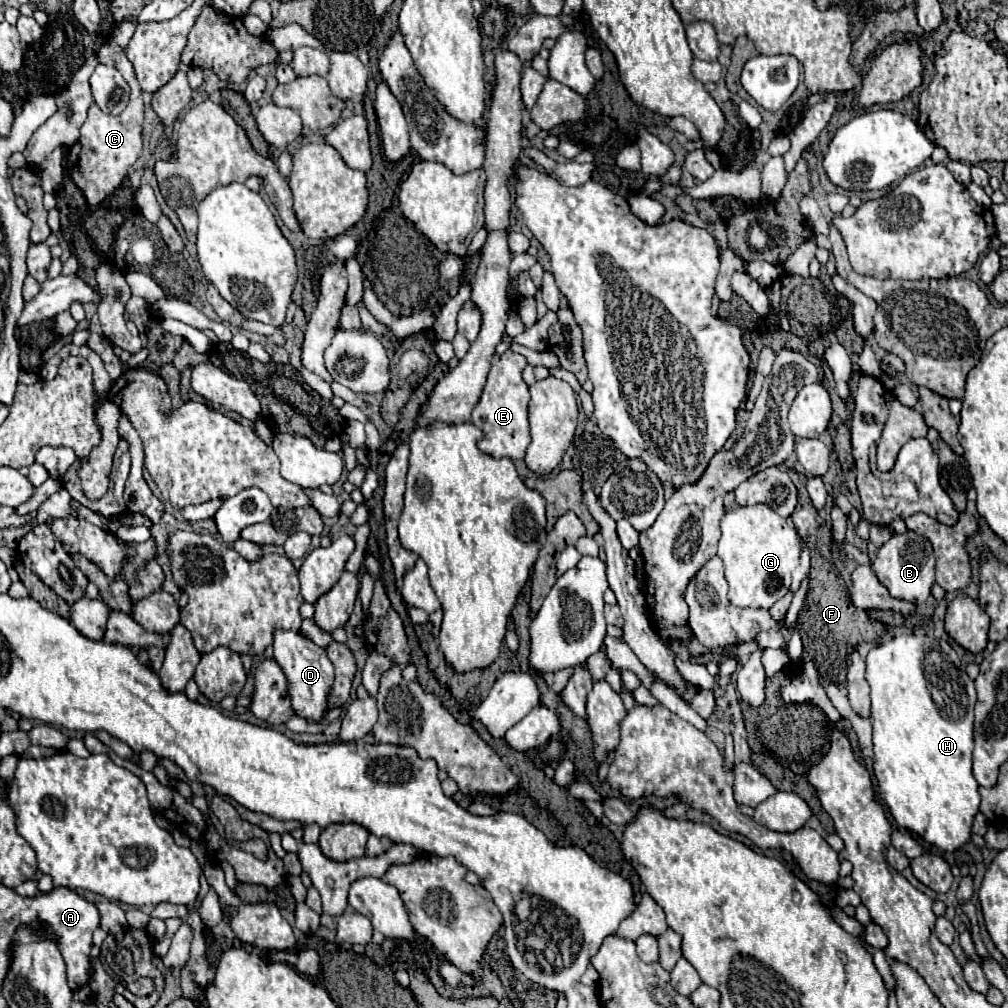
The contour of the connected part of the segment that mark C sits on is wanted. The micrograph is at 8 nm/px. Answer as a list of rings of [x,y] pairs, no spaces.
[[[106,41],[100,51],[98,57],[102,59],[102,63],[108,63],[112,67],[116,67],[123,78],[130,86],[130,102],[128,107],[120,113],[120,115],[106,115],[102,113],[96,105],[92,105],[88,109],[88,117],[80,127],[80,137],[78,141],[68,149],[66,155],[66,169],[72,177],[72,181],[76,183],[76,187],[82,191],[82,195],[86,197],[88,205],[96,207],[100,205],[108,195],[112,195],[114,189],[118,189],[128,171],[132,169],[132,165],[136,163],[140,151],[142,151],[142,121],[144,121],[144,101],[142,101],[142,89],[138,85],[136,73],[132,63],[126,59],[124,51],[114,43],[114,41]]]

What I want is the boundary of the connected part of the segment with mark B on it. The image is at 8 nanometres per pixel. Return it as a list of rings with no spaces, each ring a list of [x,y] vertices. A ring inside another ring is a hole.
[[[906,531],[904,535],[892,535],[878,551],[872,561],[872,571],[878,581],[890,591],[892,597],[904,599],[910,603],[924,603],[930,597],[930,587],[934,585],[934,551],[928,539],[916,535],[914,531]]]

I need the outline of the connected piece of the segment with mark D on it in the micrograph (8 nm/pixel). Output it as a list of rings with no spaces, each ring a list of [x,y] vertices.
[[[276,631],[274,633],[274,659],[288,679],[292,709],[298,717],[320,723],[328,711],[328,697],[334,683],[334,665],[326,657],[326,649],[314,645],[302,633]]]

